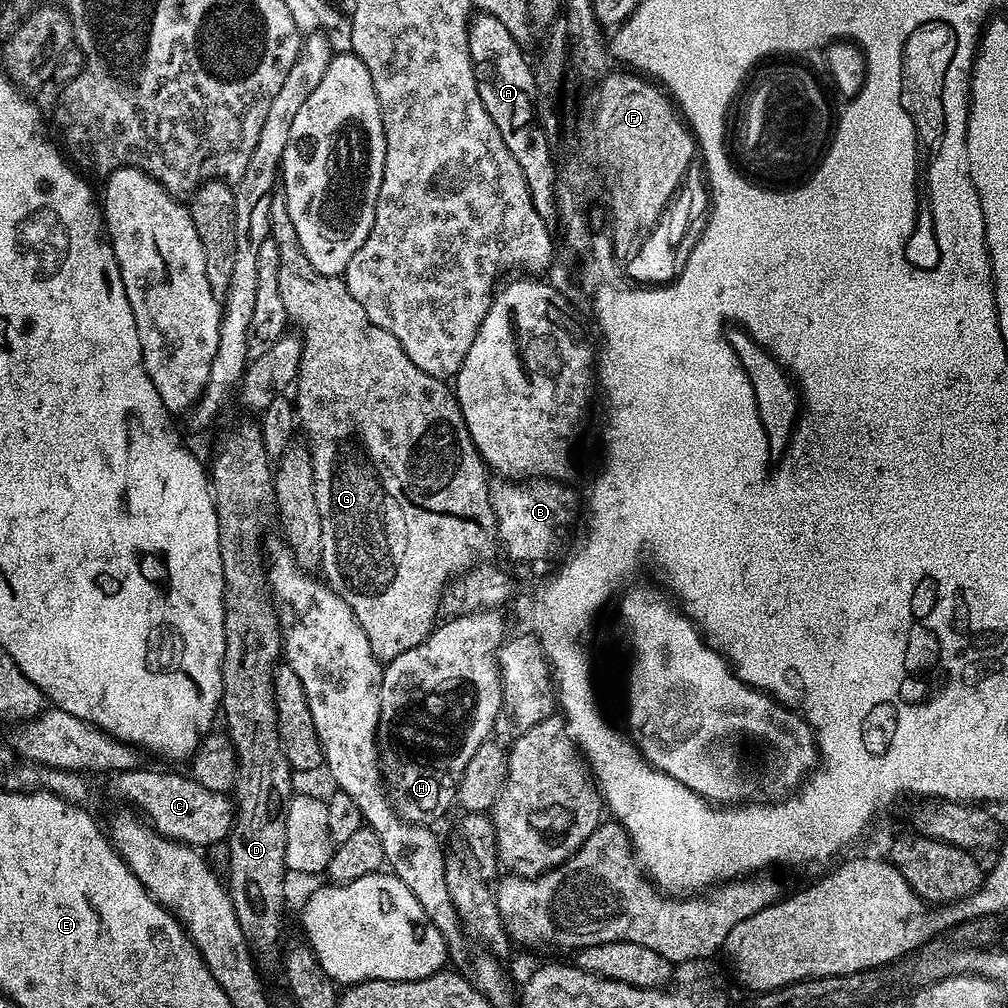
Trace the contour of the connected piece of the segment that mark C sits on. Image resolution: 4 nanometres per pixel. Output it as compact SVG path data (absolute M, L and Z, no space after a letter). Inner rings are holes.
M139 766L115 773L116 792L147 823L166 838L191 844L197 849L207 849L207 844L227 841L234 819L234 800L231 795L211 792L193 780L191 775L180 772L159 772L156 768Z

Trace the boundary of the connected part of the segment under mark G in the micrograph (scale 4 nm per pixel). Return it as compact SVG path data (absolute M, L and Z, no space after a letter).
M277 190L272 194L270 202L270 238L278 246L278 291L282 294L282 302L288 311L288 319L293 325L304 331L302 333L301 364L297 370L294 385L294 407L302 432L305 432L306 443L312 450L314 462L314 496L318 498L318 514L322 514L322 558L320 568L323 579L345 600L358 618L362 630L366 630L366 638L370 642L370 650L381 662L398 658L398 654L406 654L414 646L422 643L437 627L436 615L440 612L440 599L446 596L446 589L461 574L475 568L492 551L497 551L496 515L490 499L490 469L480 457L480 451L468 433L466 422L462 418L460 404L456 401L455 391L437 376L426 374L426 370L418 370L414 362L410 362L410 354L402 350L398 338L390 334L390 330L382 330L362 310L358 298L350 294L348 283L339 276L318 274L314 266L310 266L310 258L302 250L302 242L298 242L298 230L294 230L294 222L290 219L290 210L286 206L286 194Z

